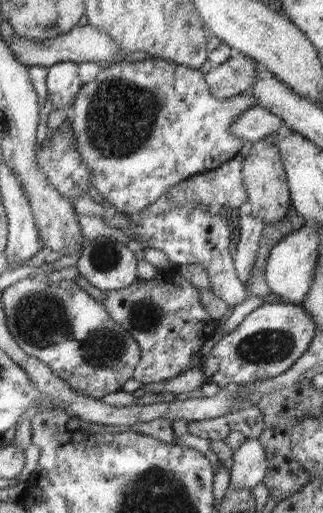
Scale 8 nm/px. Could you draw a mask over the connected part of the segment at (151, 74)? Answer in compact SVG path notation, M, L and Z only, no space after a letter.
M150 58L112 64L93 82L81 86L73 104L74 141L83 164L92 174L92 184L115 209L135 216L182 180L220 168L241 154L244 142L231 132L231 127L234 120L258 102L243 93L217 100L205 84L205 76L199 69Z

